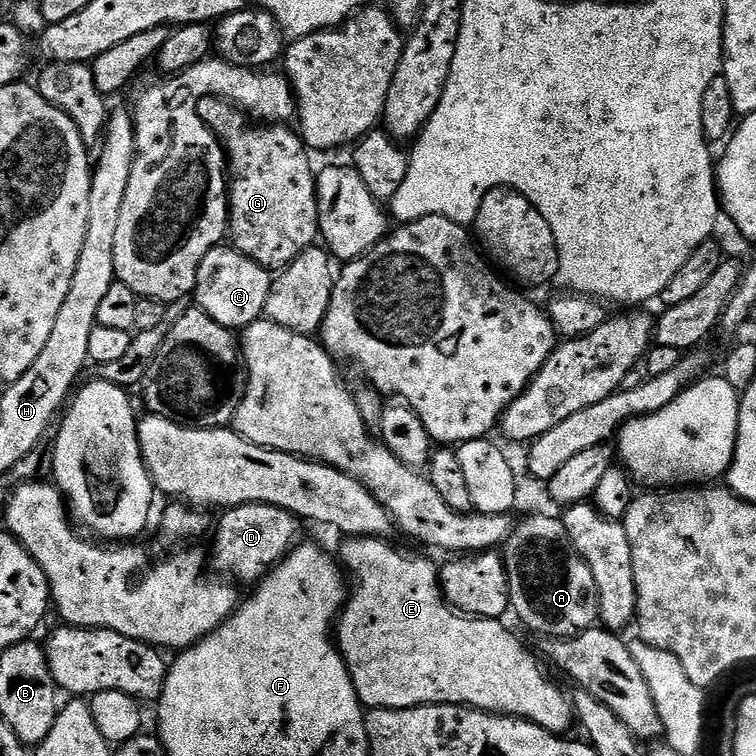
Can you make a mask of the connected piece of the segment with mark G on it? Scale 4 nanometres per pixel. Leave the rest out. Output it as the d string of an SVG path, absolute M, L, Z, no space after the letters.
M201 96L196 113L202 118L216 139L224 146L226 171L230 177L228 186L228 236L231 247L246 254L269 270L283 270L294 263L307 248L313 247L320 236L318 202L316 201L316 177L308 161L309 149L295 131L288 126L256 126L248 128L249 117L235 104L218 96Z

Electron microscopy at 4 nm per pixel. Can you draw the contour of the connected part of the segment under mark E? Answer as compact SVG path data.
M353 536L351 538L345 539L343 541L344 545L341 546L340 552L338 551L338 560L341 565L350 573L351 579L353 581L360 580L357 584L354 584L354 587L351 589L350 595L334 625L334 643L337 648L340 649L340 656L346 662L346 666L348 667L348 673L350 674L350 678L354 682L354 690L358 694L358 698L360 699L361 705L365 709L371 710L373 708L421 708L423 704L459 704L461 708L477 708L480 712L495 712L498 716L517 716L519 720L529 720L530 722L534 722L538 726L542 726L546 730L550 730L551 732L555 732L557 734L567 733L567 728L574 724L574 711L573 711L573 701L570 699L569 693L564 693L562 689L559 688L558 685L555 684L554 681L548 680L548 676L544 673L544 668L542 665L536 661L538 659L537 653L527 648L526 645L523 644L522 641L519 640L518 637L515 636L514 633L511 632L508 628L503 628L503 623L500 620L477 620L470 616L465 616L456 611L455 608L451 607L447 600L444 598L444 593L440 591L440 573L438 571L437 565L434 563L431 564L430 561L427 560L424 556L415 556L412 552L403 552L400 548L391 548L388 545L389 541L384 538L373 538L371 536Z

